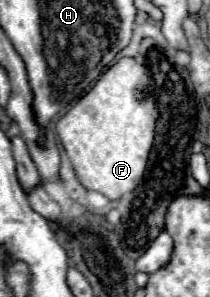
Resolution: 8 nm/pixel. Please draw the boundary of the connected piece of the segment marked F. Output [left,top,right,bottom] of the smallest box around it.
[56,58,156,200]

